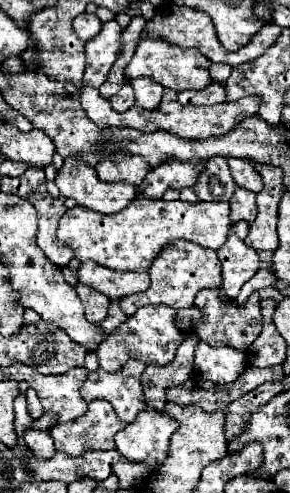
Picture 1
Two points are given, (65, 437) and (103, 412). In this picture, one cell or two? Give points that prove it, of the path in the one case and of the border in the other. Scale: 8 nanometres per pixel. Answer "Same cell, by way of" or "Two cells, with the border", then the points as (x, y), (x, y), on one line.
Same cell, by way of (82, 424)

